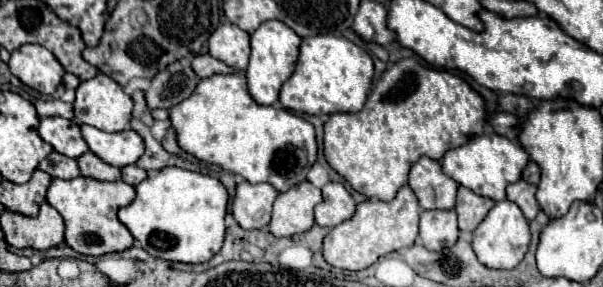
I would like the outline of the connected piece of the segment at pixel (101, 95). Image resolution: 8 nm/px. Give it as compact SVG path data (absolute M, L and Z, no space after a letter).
M97 74L91 80L83 80L79 88L75 90L75 102L73 102L73 122L75 124L89 124L105 132L121 132L129 126L133 110L133 100L129 94L123 92L123 88L109 76Z

